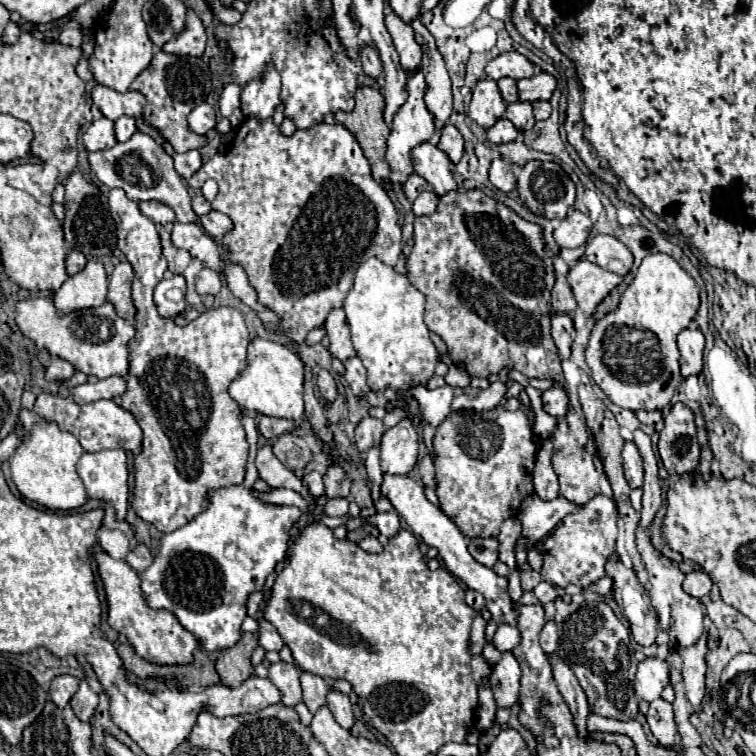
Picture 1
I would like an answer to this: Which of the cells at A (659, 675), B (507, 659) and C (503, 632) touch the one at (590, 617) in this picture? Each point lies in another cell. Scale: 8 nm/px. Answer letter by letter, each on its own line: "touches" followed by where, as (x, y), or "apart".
A: touches (634, 690)
B: apart
C: apart

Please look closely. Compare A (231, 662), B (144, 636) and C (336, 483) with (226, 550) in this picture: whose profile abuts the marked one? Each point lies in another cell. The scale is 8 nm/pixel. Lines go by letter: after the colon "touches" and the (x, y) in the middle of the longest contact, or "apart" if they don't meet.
A: touches (234, 644)
B: touches (167, 610)
C: apart

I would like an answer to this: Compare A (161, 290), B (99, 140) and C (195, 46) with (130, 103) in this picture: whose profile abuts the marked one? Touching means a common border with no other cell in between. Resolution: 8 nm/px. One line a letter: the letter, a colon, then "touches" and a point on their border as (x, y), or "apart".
A: apart
B: touches (109, 118)
C: apart

